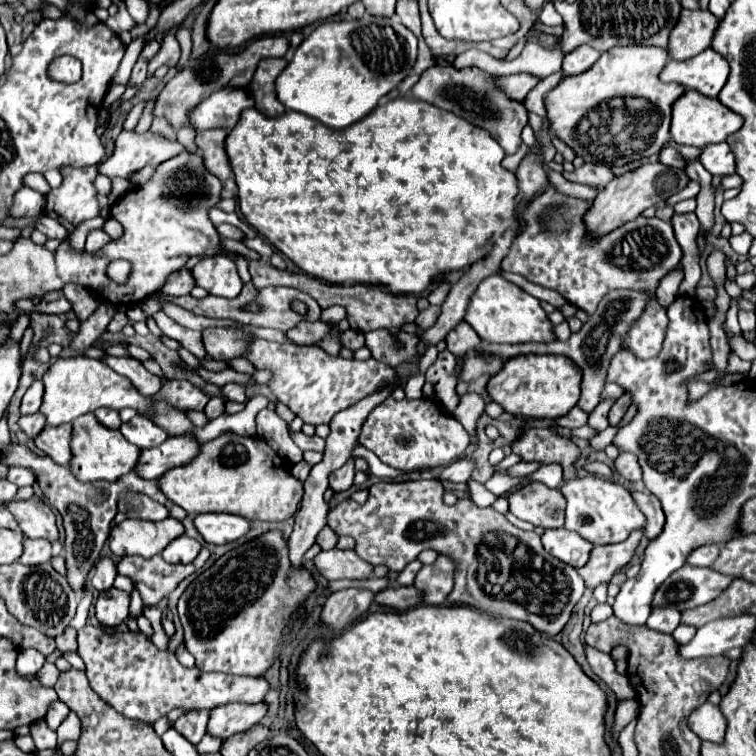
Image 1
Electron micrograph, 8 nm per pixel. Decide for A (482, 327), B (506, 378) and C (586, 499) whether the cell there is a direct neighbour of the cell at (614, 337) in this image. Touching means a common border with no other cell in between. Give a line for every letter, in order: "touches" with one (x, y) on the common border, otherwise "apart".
A: touches (517, 343)
B: touches (557, 354)
C: apart

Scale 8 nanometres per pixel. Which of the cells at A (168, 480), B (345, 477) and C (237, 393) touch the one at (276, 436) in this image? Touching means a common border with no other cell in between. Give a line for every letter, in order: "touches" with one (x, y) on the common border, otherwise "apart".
A: touches (274, 449)
B: apart
C: apart

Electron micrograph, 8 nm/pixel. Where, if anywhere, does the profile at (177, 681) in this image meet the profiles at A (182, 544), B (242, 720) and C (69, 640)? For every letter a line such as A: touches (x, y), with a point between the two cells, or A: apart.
A: apart
B: touches (236, 701)
C: touches (77, 641)

